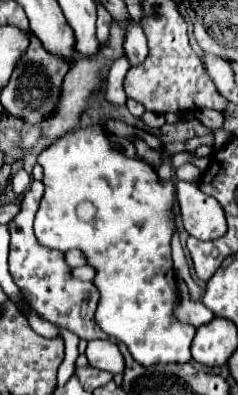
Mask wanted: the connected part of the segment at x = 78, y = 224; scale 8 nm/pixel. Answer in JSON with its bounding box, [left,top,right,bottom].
[34,123,196,365]

